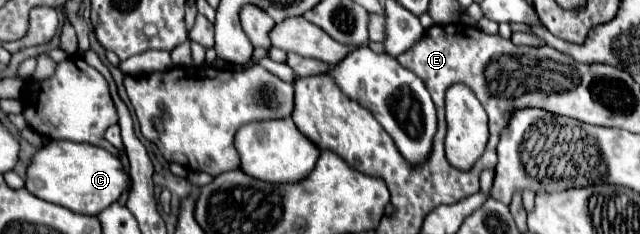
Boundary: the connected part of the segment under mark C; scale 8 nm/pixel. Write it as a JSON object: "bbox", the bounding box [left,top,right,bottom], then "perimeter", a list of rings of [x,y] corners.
{"bbox":[25,140,127,216],"perimeter":[[[49,140],[43,144],[31,158],[25,174],[25,188],[31,194],[89,216],[95,216],[111,202],[117,202],[125,186],[127,174],[119,158],[93,144],[75,144],[67,140]]]}

